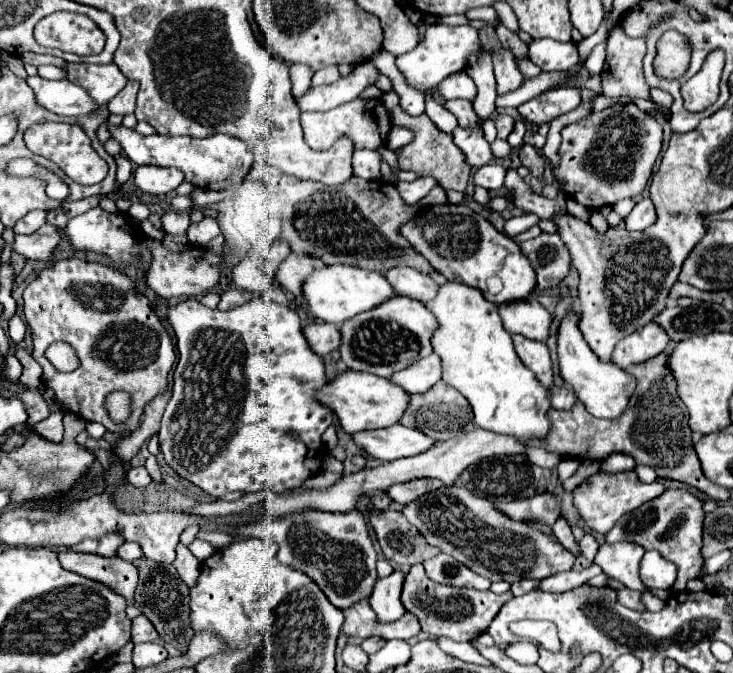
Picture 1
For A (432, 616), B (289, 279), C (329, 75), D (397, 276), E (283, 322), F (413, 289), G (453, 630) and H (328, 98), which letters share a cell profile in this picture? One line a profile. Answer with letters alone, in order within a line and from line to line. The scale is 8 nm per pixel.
A G
B
C
D F
E
H

